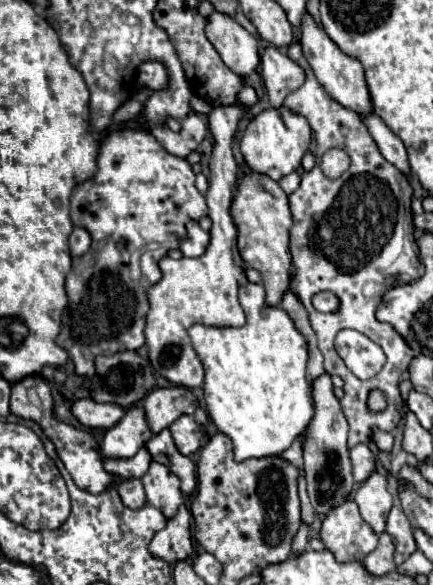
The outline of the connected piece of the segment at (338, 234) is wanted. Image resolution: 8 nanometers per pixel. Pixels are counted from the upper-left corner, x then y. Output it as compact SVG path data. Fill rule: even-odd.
M300 43L288 47L288 57L294 59L306 71L306 81L302 87L298 87L286 97L284 105L308 119L316 137L318 159L318 165L302 175L300 187L292 195L288 195L292 211L290 253L294 265L290 289L302 299L310 315L312 329L318 337L318 349L324 355L326 373L336 373L344 379L344 397L340 399L340 405L350 425L348 449L352 449L362 441L370 443L376 429L392 431L400 421L402 395L398 383L402 371L408 369L410 361L414 359L414 351L406 345L402 335L390 323L380 323L376 319L378 303L382 301L382 295L390 287L394 287L396 277L386 277L382 271L376 269L374 263L394 237L400 215L404 215L410 205L412 187L406 175L400 173L392 163L388 163L380 155L362 119L354 111L346 111L344 107L334 103L334 99L330 99L324 87L316 81L316 75L312 73ZM334 147L348 153L350 167L338 179L328 179L320 169L320 159L328 149ZM320 291L332 291L340 299L336 311L320 313L312 307L312 295ZM344 327L358 327L360 333L368 335L384 349L388 361L376 377L360 381L346 365L342 365L342 359L336 355L334 349L334 329ZM374 387L382 389L388 395L388 409L382 413L370 413L366 409L366 395Z

